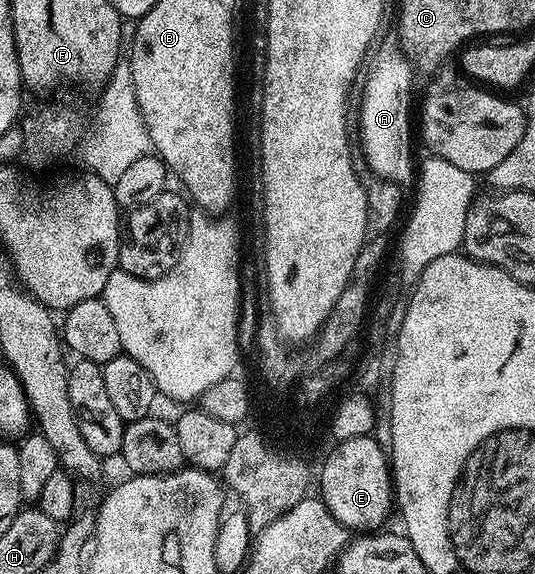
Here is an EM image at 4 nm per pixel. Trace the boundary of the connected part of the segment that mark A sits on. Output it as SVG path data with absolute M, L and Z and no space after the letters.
M376 50L369 55L365 72L367 78L360 100L360 148L363 156L375 176L388 179L402 188L411 187L416 176L410 130L410 92L414 67L407 57L400 56L398 50L382 50L379 53Z

